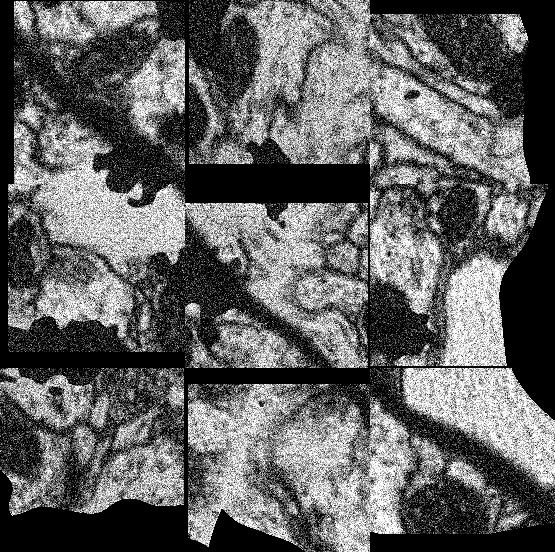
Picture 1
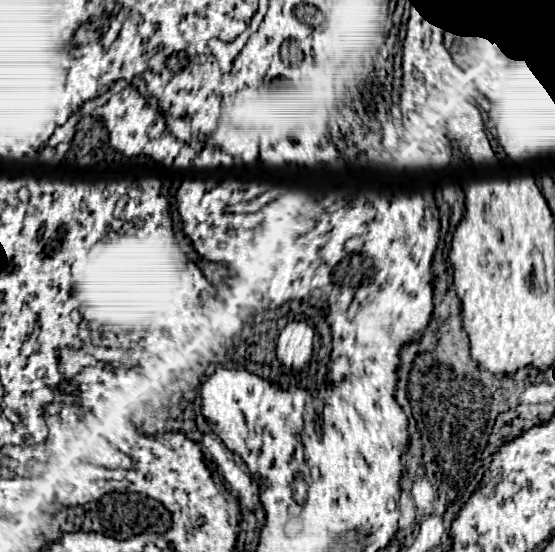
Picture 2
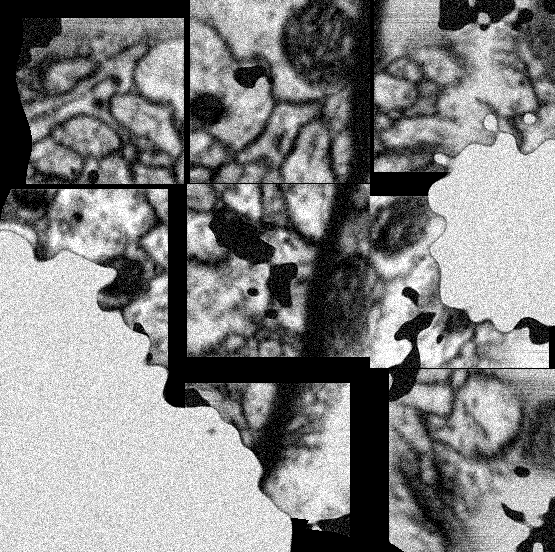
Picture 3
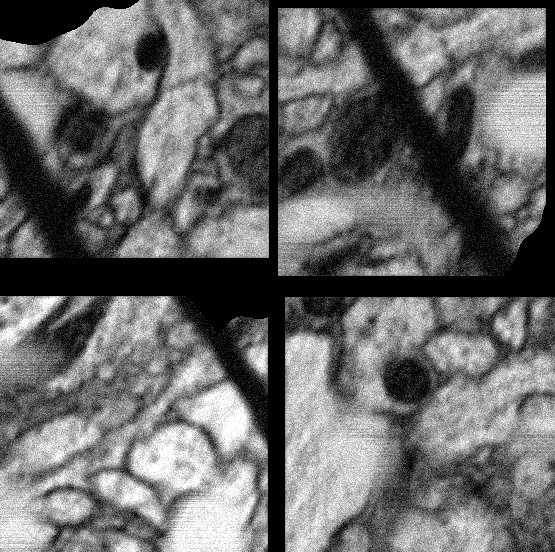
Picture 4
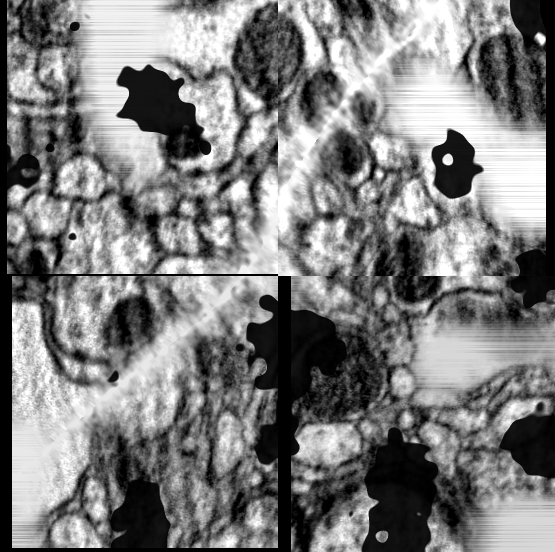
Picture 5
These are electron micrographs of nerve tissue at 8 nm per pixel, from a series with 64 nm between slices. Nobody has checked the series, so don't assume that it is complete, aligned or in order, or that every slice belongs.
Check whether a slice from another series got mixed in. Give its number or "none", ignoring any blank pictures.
2

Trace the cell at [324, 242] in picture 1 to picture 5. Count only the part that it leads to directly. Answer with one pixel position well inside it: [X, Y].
[190, 209]

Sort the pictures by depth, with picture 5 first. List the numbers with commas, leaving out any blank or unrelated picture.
5, 3, 4, 1

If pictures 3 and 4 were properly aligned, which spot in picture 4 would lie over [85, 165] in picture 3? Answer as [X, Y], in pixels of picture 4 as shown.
[60, 534]

